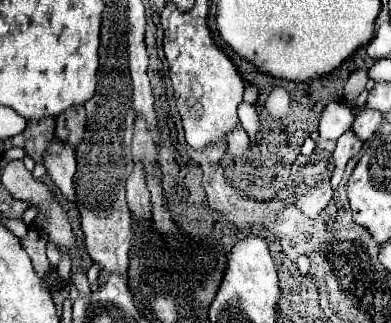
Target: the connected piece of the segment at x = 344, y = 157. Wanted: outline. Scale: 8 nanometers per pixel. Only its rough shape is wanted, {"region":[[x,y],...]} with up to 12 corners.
{"region":[[352,129],[340,135],[332,153],[332,187],[338,187],[346,163],[362,149]]}

